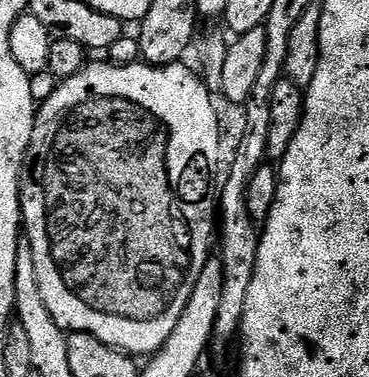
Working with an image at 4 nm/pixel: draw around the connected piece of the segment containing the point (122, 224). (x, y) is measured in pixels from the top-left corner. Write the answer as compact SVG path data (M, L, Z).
M89 61L74 76L63 79L59 83L57 90L45 102L39 103L36 112L36 127L32 133L32 143L28 146L28 155L24 157L24 167L20 173L20 212L22 215L22 230L26 235L26 240L32 249L34 256L34 272L38 276L38 292L42 292L42 300L46 308L50 308L50 316L54 316L54 324L58 324L65 332L86 332L90 336L98 336L102 344L110 344L114 348L125 351L133 356L151 356L166 344L166 339L170 337L170 332L174 332L174 324L178 324L178 316L182 316L182 308L186 308L186 300L190 300L190 292L194 292L194 284L210 257L208 245L214 242L214 223L218 218L218 194L212 190L212 177L216 174L216 165L220 162L220 118L216 115L216 106L212 103L213 91L204 84L203 78L195 69L192 70L185 64L175 64L168 66L151 66L143 61L130 63L128 66L116 65L112 61L103 62Z

